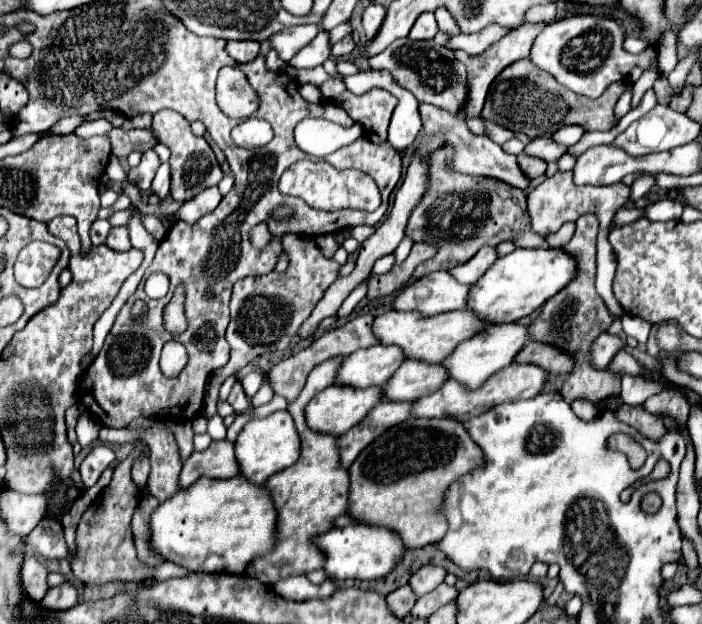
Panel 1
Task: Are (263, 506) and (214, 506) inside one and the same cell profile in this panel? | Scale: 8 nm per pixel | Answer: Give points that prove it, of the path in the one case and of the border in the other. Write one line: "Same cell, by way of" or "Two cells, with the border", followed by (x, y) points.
Same cell, by way of (222, 492)

